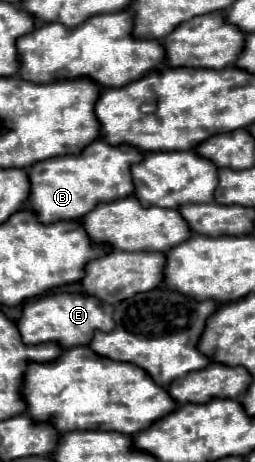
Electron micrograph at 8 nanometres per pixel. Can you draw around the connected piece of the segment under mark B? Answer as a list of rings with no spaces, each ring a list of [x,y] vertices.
[[[96,139],[78,155],[64,155],[34,163],[28,171],[32,179],[32,195],[28,195],[30,209],[36,211],[40,223],[80,219],[92,211],[98,203],[116,201],[132,195],[132,175],[130,165],[142,161],[142,153],[128,145],[108,145],[102,139]]]

